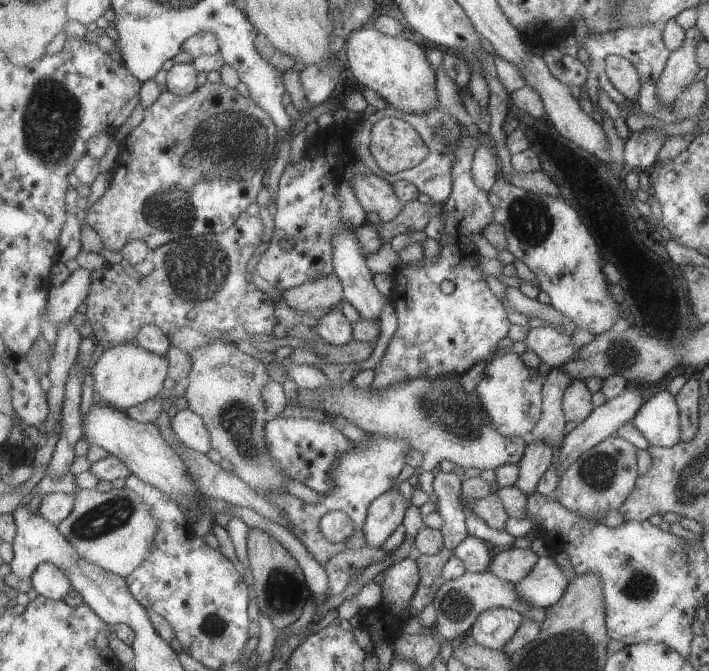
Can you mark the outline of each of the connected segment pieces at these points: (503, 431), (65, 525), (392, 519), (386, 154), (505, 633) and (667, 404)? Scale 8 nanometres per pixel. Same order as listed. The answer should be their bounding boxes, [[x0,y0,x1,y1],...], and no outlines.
[[475,349,543,437],[58,486,159,579],[363,489,410,550],[371,117,431,174],[470,608,524,651],[630,390,680,448]]

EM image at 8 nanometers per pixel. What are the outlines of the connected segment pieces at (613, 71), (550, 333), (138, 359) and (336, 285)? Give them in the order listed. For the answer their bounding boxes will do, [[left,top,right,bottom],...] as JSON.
[[605,56,641,103],[523,324,579,369],[92,342,169,411],[283,276,344,313]]

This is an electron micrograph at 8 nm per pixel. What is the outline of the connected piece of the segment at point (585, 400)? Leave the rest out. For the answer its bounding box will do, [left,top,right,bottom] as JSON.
[561,379,592,423]

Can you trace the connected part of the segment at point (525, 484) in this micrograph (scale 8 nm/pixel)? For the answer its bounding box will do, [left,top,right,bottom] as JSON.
[515,440,553,497]

